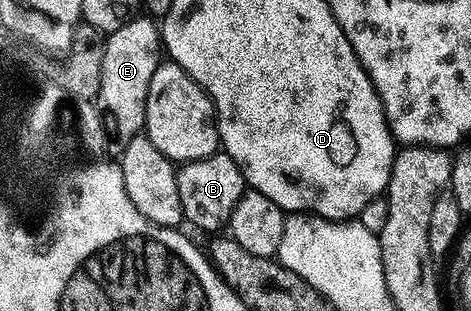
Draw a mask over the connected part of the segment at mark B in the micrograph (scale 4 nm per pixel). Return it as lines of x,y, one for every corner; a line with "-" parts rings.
224,150
215,151
207,158
184,161
176,169
176,176
184,219
208,234
216,233
228,225
236,203
247,189
239,166

